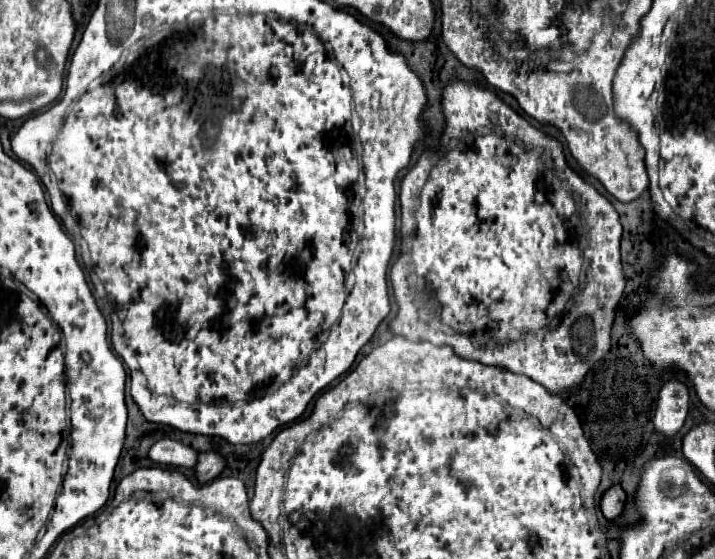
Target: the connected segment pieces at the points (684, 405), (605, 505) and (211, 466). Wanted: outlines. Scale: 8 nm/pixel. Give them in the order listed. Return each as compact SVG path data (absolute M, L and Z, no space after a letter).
M673 378L663 384L659 392L657 412L653 418L655 430L663 436L673 436L685 422L689 410L689 388L685 382Z
M615 484L615 486L611 486L605 494L603 494L603 498L601 498L601 512L603 512L603 516L607 518L607 520L613 520L613 518L617 518L621 512L623 512L623 506L625 506L625 492L623 492L623 488L619 486L619 484Z
M201 452L197 466L195 466L195 474L199 482L209 482L213 478L217 478L225 468L225 458L219 452Z

